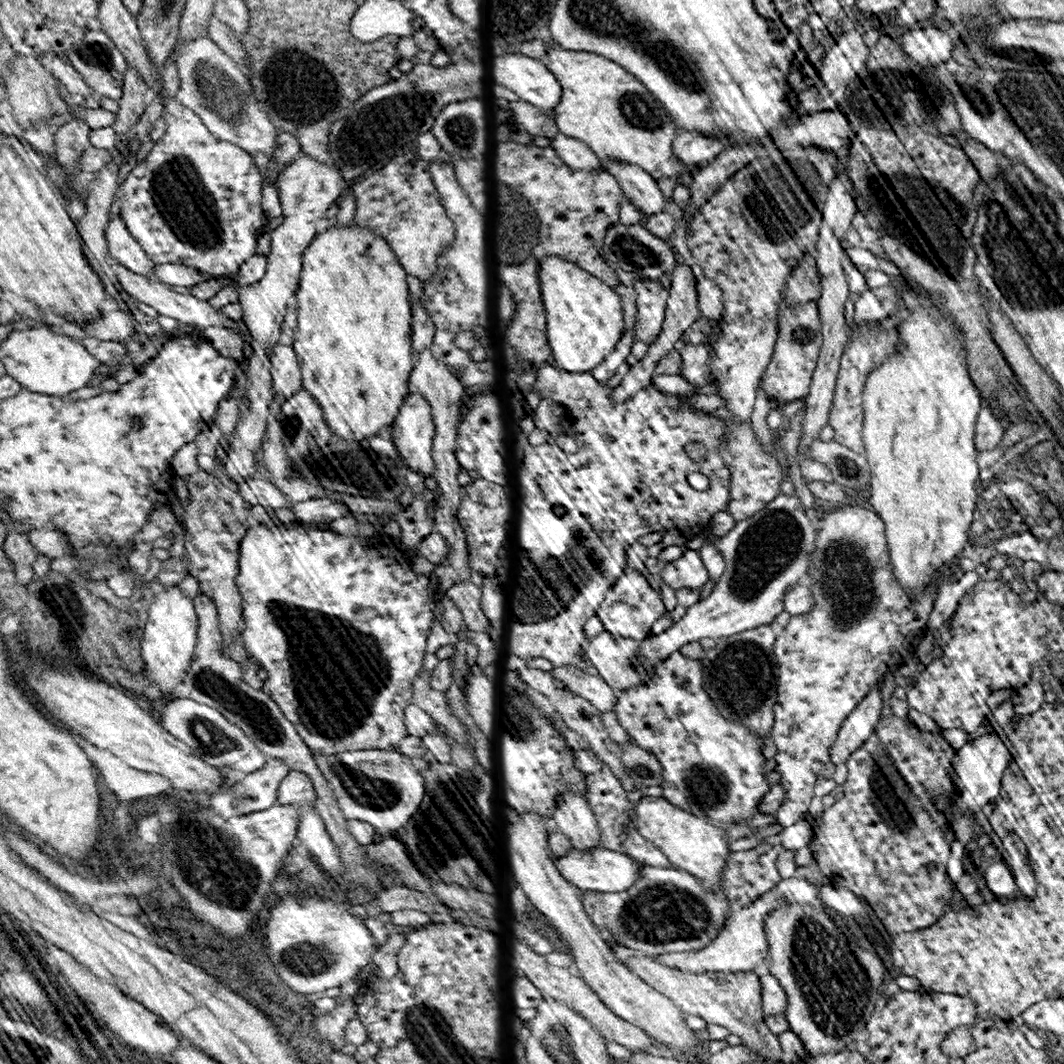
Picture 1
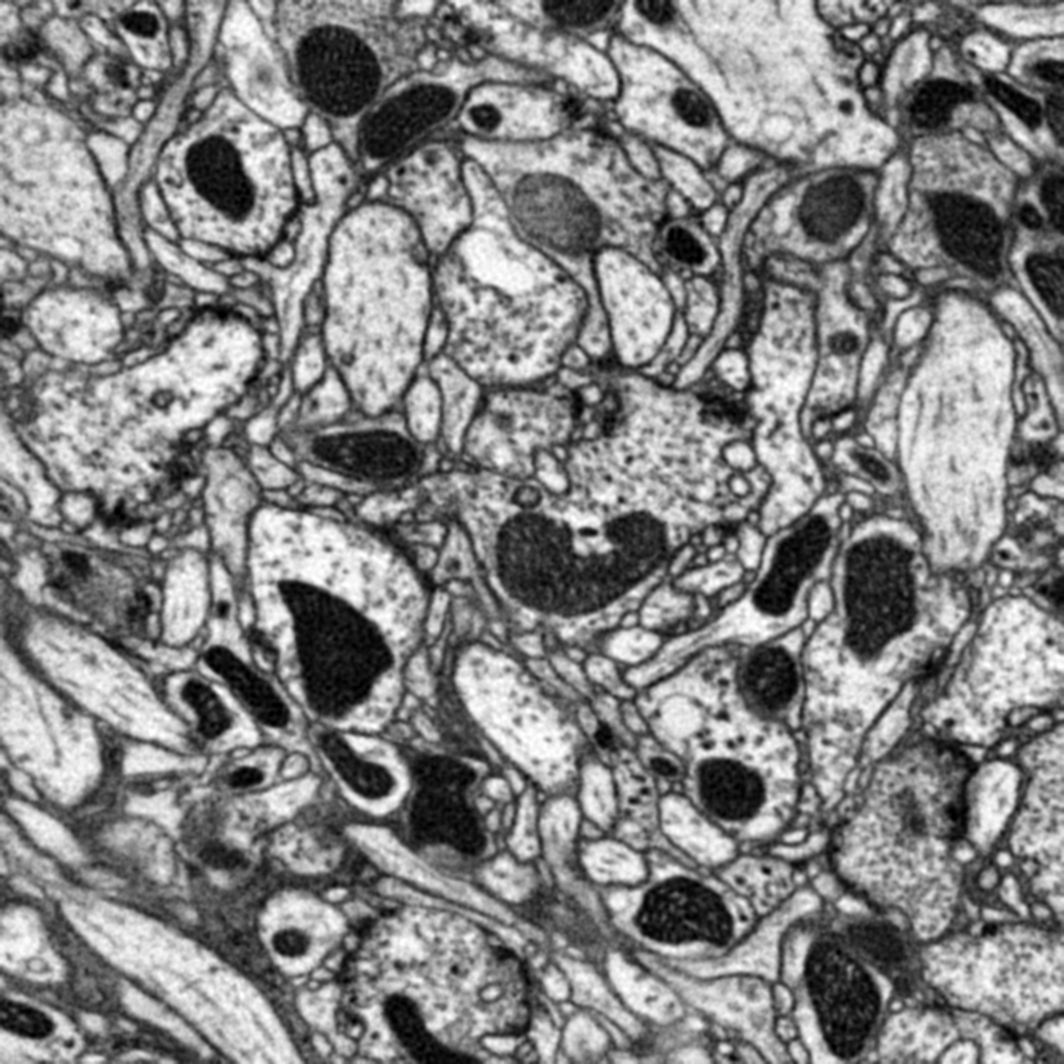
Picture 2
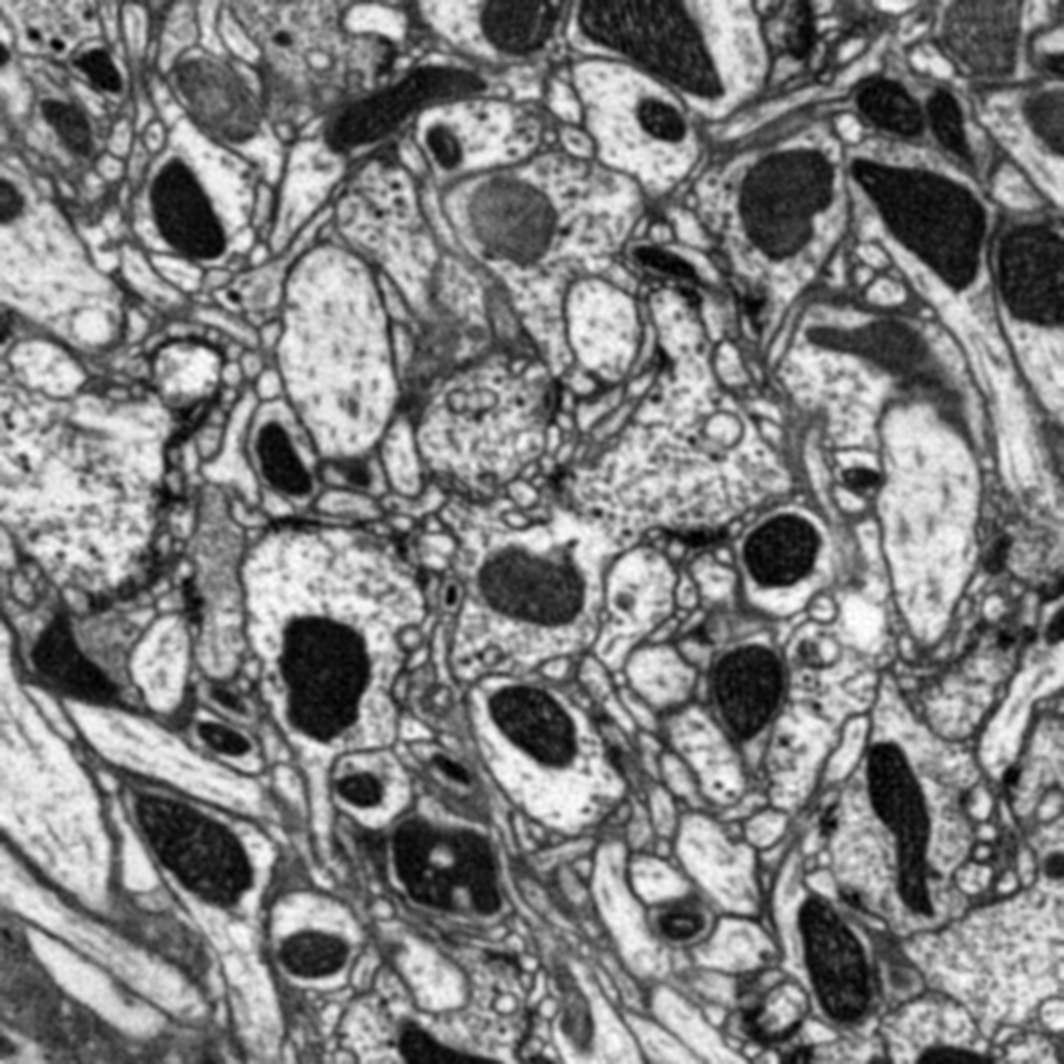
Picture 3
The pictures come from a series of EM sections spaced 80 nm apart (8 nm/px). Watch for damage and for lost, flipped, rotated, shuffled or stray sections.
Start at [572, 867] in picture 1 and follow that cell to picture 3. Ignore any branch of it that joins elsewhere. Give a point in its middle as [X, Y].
[654, 881]

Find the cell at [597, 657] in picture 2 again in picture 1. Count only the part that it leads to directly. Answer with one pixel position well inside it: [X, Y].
[603, 696]

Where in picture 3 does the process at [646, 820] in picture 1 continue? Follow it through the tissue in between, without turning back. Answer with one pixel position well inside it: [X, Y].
[715, 855]

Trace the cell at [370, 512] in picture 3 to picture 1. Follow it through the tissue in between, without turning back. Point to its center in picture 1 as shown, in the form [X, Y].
[319, 512]

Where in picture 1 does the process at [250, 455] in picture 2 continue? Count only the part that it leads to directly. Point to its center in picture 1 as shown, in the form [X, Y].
[256, 492]

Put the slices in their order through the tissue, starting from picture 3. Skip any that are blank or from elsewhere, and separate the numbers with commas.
3, 1, 2

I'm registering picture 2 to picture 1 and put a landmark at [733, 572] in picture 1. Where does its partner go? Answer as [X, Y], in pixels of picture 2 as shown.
[767, 577]

